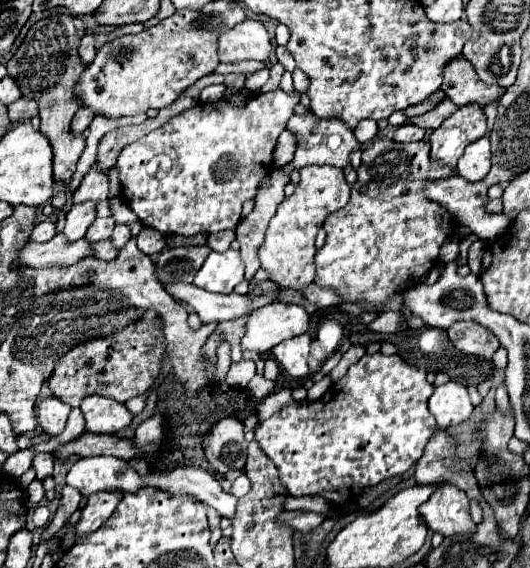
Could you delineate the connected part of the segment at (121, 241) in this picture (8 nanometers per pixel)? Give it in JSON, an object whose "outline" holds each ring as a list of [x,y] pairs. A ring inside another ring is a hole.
{"outline":[[[115,225],[113,229],[113,235],[111,235],[111,243],[115,249],[123,249],[127,245],[127,241],[131,239],[131,233],[129,233],[129,227],[127,225]]]}

